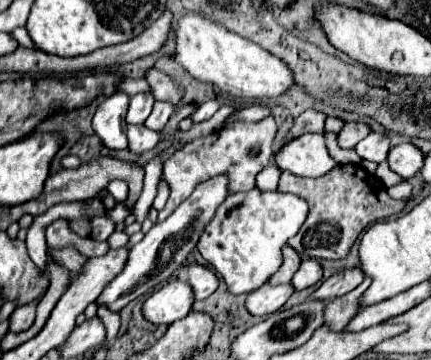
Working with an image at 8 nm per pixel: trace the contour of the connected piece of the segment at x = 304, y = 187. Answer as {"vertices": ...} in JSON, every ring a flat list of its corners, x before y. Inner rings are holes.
{"vertices":[[335,165,321,177,297,177,289,171,281,173,279,191,303,195,309,201,309,217,301,225,297,237,289,239,289,245,311,259,343,259,351,251,355,239,371,223,391,217,407,205,407,201,393,199,385,185,357,165]]}

